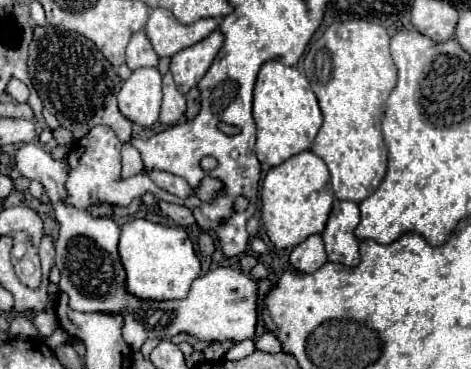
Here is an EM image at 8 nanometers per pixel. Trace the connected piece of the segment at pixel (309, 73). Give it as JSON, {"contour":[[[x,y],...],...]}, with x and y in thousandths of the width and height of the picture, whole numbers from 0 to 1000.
{"contour":[[[739,54],[705,65],[660,122],[645,149],[643,184],[620,179],[662,228],[688,309],[688,336],[658,407],[692,439],[713,537],[769,547],[807,504],[820,472],[824,412],[807,331],[824,255],[841,233],[841,179],[828,157],[828,98],[807,65]]]}

